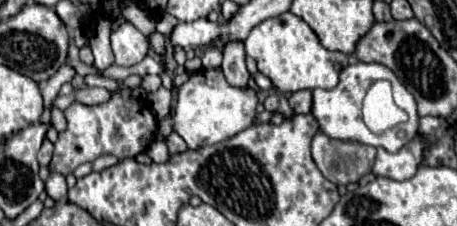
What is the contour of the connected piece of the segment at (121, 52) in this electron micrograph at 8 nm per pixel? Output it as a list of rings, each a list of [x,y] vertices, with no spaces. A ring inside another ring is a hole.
[[[120,22],[118,28],[110,34],[112,52],[118,66],[138,64],[148,52],[148,38],[130,22]]]

